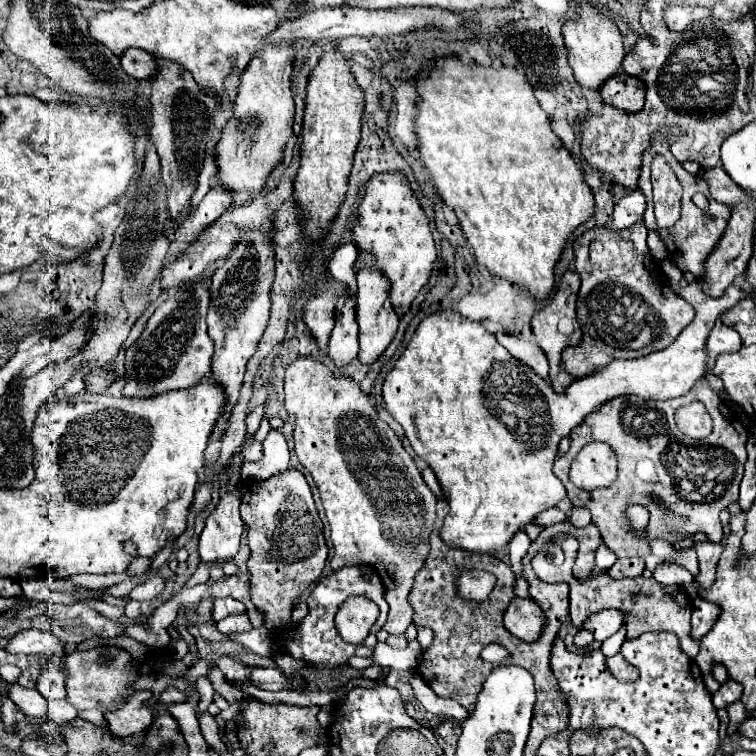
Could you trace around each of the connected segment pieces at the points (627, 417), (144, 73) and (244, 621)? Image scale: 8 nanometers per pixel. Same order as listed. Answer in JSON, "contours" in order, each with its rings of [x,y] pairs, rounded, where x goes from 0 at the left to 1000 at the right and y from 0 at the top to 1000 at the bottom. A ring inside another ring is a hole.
{"contours":[[[[923,503],[923,513],[910,519],[915,529],[931,532],[937,548],[942,550],[942,574],[931,582],[915,582],[905,577],[892,558],[894,526],[881,532],[847,529],[844,524],[823,524],[802,532],[791,545],[780,548],[765,566],[754,574],[754,595],[749,603],[733,611],[733,627],[746,638],[751,659],[759,669],[778,672],[783,690],[794,698],[802,722],[817,738],[857,735],[860,722],[831,704],[831,690],[825,685],[825,672],[831,667],[852,667],[854,659],[873,656],[876,667],[892,680],[910,680],[892,688],[905,688],[902,696],[913,696],[913,704],[931,704],[937,714],[955,714],[952,677],[971,661],[976,661],[976,643],[987,611],[987,566],[971,553],[966,540],[952,529],[952,524],[939,516],[934,503]],[[780,585],[802,585],[817,601],[817,632],[804,646],[791,646],[783,651],[762,646],[751,627],[754,614],[762,601]]],[[[169,63],[169,69],[164,69],[164,74],[161,74],[161,90],[172,101],[188,106],[188,103],[196,103],[204,98],[206,79],[196,69],[185,69],[183,63]]],[[[320,812],[320,815],[302,815],[299,820],[291,820],[286,828],[296,839],[320,839],[320,836],[333,833],[333,825],[331,825],[325,812]]]]}

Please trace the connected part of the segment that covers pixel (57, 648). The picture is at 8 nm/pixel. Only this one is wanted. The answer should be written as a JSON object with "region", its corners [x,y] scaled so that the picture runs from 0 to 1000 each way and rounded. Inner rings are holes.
{"region":[[[37,831],[37,833],[26,833],[26,836],[21,836],[13,847],[11,847],[11,852],[8,852],[8,862],[13,862],[13,865],[53,865],[53,862],[58,862],[58,865],[66,865],[66,881],[63,881],[63,886],[61,886],[61,894],[63,897],[77,897],[77,892],[79,892],[79,899],[82,899],[82,905],[85,905],[85,889],[79,889],[77,886],[77,878],[82,876],[82,870],[85,870],[85,857],[82,857],[85,852],[77,847],[77,844],[71,844],[63,833],[45,833],[45,831]]]}

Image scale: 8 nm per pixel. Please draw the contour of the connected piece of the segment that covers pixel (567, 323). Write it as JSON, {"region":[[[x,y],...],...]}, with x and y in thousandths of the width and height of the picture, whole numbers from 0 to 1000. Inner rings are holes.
{"region":[[[749,357],[746,365],[743,365],[743,376],[746,378],[751,376],[751,384],[743,384],[738,381],[738,386],[749,386],[746,389],[746,399],[743,405],[720,405],[714,407],[706,418],[704,418],[704,439],[709,444],[709,452],[714,460],[720,460],[722,471],[725,471],[725,479],[728,479],[728,508],[735,519],[746,519],[754,505],[759,503],[754,495],[749,495],[743,487],[741,487],[741,468],[749,458],[762,458],[767,455],[770,450],[770,439],[767,439],[767,429],[762,426],[762,392],[765,392],[765,381],[767,381],[767,365],[759,360],[759,357]]]}

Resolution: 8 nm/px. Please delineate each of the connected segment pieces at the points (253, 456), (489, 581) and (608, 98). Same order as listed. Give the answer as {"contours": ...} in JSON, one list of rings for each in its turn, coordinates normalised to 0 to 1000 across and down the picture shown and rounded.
{"contours":[[[[336,585],[321,597],[323,611],[339,611],[347,606],[347,586]]],[[[611,757],[603,767],[603,783],[614,794],[643,794],[653,778],[656,762],[646,757]]],[[[823,95],[804,103],[791,119],[791,124],[804,140],[820,143],[825,148],[844,148],[852,140],[854,114],[844,103]]]]}

